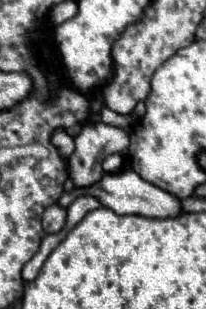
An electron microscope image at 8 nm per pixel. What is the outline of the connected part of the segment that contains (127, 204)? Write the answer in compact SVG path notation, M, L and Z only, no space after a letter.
M122 170L122 172L114 172L114 174L104 174L102 180L98 184L90 186L90 188L84 188L84 190L74 188L72 192L62 194L58 204L62 208L68 208L74 198L84 196L84 194L96 196L106 208L114 210L116 214L138 214L138 216L148 216L148 218L176 218L176 216L184 214L180 198L176 198L174 194L164 192L162 188L142 180L138 174L134 174L134 170Z

